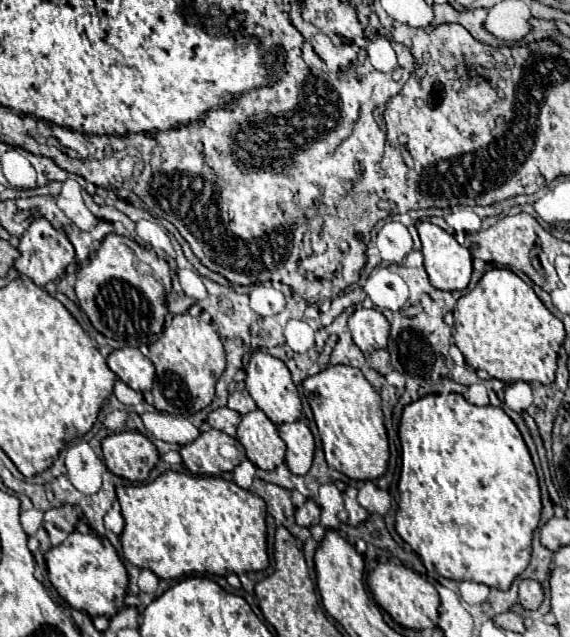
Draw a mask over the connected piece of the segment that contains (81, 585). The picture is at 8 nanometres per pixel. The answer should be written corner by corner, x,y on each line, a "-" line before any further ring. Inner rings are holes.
75,530
65,538
65,542
45,552
45,562
51,584
73,608
87,612
91,618
113,616
123,608
127,594
127,570
107,538

